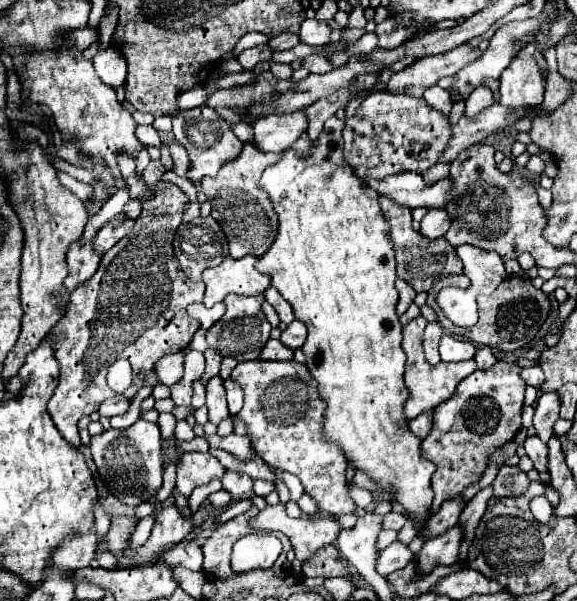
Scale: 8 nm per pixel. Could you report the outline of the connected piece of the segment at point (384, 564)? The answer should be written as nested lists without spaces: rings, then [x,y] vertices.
[[[394,541],[390,547],[386,547],[380,557],[378,557],[378,563],[376,563],[376,571],[380,575],[390,575],[392,571],[398,571],[398,569],[404,569],[410,561],[412,561],[412,553],[406,545]]]

